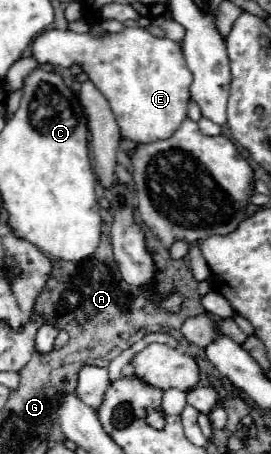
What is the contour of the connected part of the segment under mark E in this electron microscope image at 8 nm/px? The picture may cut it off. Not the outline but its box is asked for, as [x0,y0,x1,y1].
[31,26,193,144]

